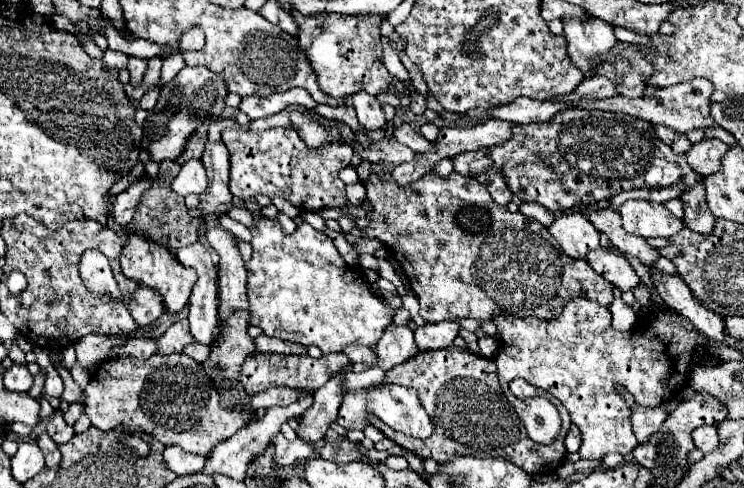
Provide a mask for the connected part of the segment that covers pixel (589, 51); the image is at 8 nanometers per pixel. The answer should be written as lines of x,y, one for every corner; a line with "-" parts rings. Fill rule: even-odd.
595,16
589,18
563,18
565,38
569,42
571,60
583,70
585,76
593,76
593,58
597,54
609,52
609,48
617,42
613,34
613,24
599,20

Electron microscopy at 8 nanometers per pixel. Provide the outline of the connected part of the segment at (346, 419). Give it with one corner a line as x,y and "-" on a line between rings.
389,384
389,386
373,386
369,390
357,390
357,392
349,392
343,396
341,400
341,408
339,408
339,416
337,422
347,428
347,430
363,430
369,422
367,422
367,412
373,412
377,418
381,418
389,428
399,430
407,436
413,438
429,438
433,434
433,422
429,418
429,414
425,412
425,408
419,402
417,390
415,388
407,388
407,386
397,386
397,384

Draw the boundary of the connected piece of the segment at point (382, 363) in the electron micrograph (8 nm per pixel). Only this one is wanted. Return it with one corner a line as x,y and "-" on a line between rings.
389,324
381,336
381,340
371,348
377,356
377,366
381,370
389,370
405,360
413,358
419,350
413,338
413,330
409,326

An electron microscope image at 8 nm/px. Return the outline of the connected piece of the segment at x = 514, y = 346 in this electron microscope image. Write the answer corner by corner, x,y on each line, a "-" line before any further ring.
585,298
569,300
565,310
561,312
561,318
551,322
537,318
517,318
517,316
497,316
493,322
499,328
499,338
501,338
499,340
501,350
495,356
499,368
499,384
503,394
515,406
515,412
521,418
529,438
539,444
553,444
553,440
561,430
561,416
557,408
543,396
535,396
527,400
515,398
509,389
509,383
513,378
525,378
533,386
553,394
569,410
571,422
581,430
579,454
585,460
603,460
603,456
609,452
619,452
627,456
637,446
637,438
631,430
631,420
629,420
631,408
625,402
623,392
617,390
617,386
623,386
639,406
651,406
651,408
661,406
663,402
673,398
681,390
681,386
689,382
689,374
693,366
703,364
703,358
711,354
709,346
701,344
703,336
695,330
695,326
689,324
689,320
685,322
685,318
677,316
677,312
673,310
651,310
641,314
639,324
631,332
613,330
609,308

